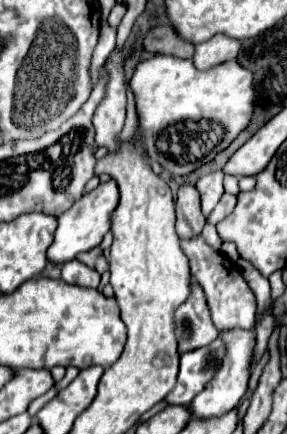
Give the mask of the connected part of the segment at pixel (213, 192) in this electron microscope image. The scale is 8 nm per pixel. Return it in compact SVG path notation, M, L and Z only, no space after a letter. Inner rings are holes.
M212 172L212 174L202 176L196 182L196 188L198 188L200 198L202 198L202 214L204 216L210 216L212 208L218 204L220 196L224 194L222 178L224 178L224 172Z

